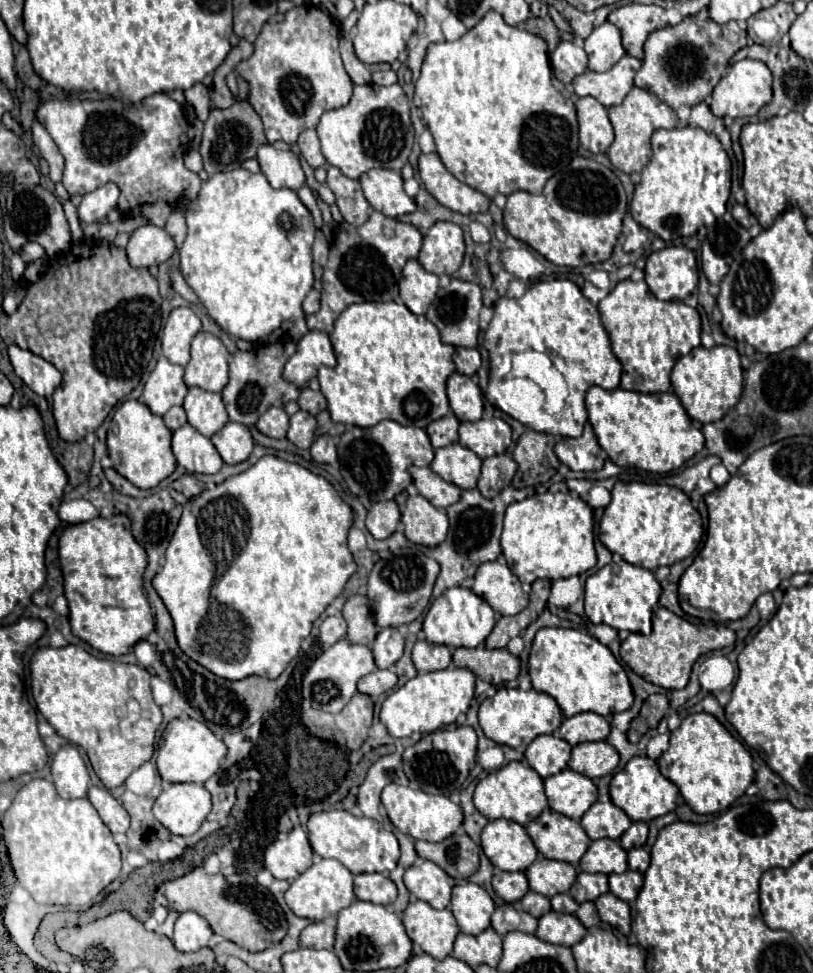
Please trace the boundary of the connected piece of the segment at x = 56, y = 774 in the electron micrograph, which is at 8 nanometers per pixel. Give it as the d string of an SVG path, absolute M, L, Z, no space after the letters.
M73 744L63 746L51 764L53 782L61 798L85 798L89 790L89 770Z

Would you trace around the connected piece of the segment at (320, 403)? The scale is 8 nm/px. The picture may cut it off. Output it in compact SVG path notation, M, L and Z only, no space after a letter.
M307 386L301 390L301 396L299 396L297 404L301 406L301 410L305 410L305 412L309 412L309 414L313 414L313 416L327 408L325 396L323 396L321 392L313 392L313 390L307 388Z

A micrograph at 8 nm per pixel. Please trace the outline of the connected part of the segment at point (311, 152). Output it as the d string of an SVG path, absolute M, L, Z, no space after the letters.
M305 130L299 134L299 140L297 140L297 146L301 148L301 156L307 160L307 164L311 168L319 168L319 166L325 166L325 156L321 154L321 146L319 146L319 138L317 138L317 132L315 130Z

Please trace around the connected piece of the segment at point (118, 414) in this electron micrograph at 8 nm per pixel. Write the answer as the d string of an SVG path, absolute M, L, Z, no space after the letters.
M127 400L115 410L111 428L107 430L107 450L113 468L141 490L155 488L161 480L171 476L177 466L171 450L171 430L163 418L153 414L141 400Z

